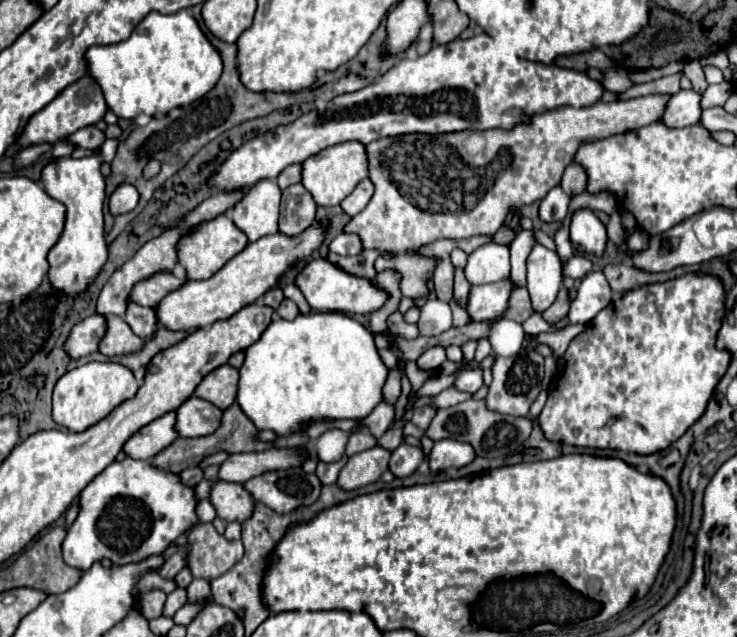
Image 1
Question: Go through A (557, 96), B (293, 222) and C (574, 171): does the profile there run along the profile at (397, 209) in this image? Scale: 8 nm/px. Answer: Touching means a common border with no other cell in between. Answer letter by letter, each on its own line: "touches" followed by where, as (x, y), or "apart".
A: touches (483, 130)
B: apart
C: touches (563, 172)

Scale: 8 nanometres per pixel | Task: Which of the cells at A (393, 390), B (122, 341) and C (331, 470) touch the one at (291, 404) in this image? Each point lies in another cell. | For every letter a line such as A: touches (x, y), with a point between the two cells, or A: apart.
A: touches (383, 385)
B: apart
C: apart

